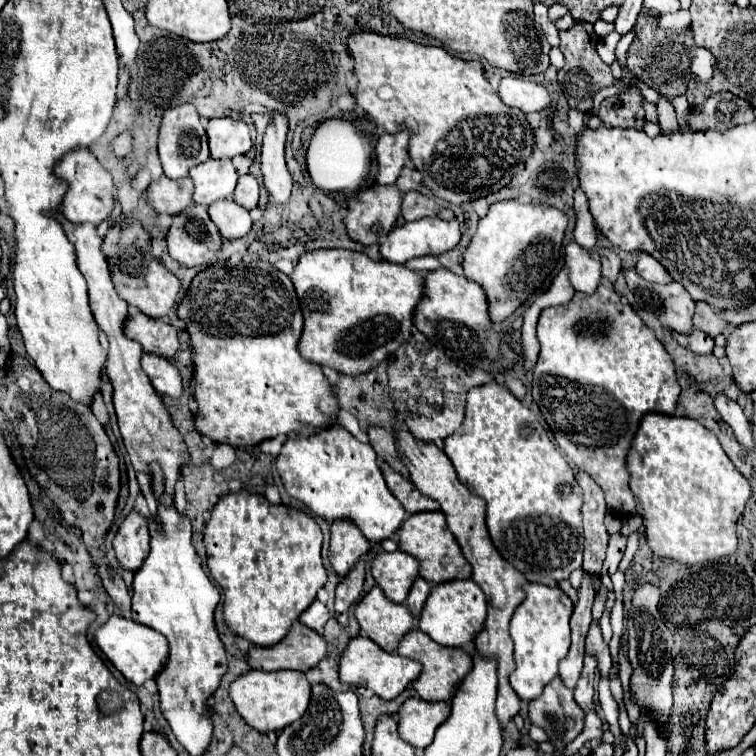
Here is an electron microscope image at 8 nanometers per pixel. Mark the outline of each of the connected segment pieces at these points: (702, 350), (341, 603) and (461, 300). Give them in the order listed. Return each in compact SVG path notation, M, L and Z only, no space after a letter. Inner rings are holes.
M692 330L692 334L672 332L672 338L680 346L684 346L684 348L696 352L696 354L712 354L712 348L714 348L714 340L710 336L706 336L704 332L700 332L700 330Z
M360 560L348 576L344 576L336 588L336 620L346 626L348 624L348 608L360 598L364 584L364 562Z
M446 268L432 270L424 276L424 298L420 298L416 308L414 326L428 340L442 346L454 362L468 362L490 374L504 372L522 358L520 352L504 344L502 334L494 330L488 318L488 302L484 290L476 282L470 282L464 276L456 276Z

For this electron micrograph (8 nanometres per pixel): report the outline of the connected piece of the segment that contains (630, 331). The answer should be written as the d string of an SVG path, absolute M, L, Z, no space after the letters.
M598 286L594 294L576 292L568 304L546 308L538 318L538 340L540 358L534 366L532 396L540 406L544 420L552 428L558 446L576 468L586 472L602 488L606 504L620 516L628 516L636 510L636 500L628 486L630 474L626 470L626 452L644 414L674 414L680 384L676 380L672 358L632 306L622 302L614 288L606 286Z

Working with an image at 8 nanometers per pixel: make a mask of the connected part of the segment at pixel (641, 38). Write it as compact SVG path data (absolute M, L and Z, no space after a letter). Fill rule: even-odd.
M642 8L634 32L636 38L628 50L628 70L636 74L642 82L646 82L650 88L660 92L664 98L672 100L684 94L686 84L690 80L708 82L712 78L714 56L708 50L694 46L694 34L690 28L682 32L664 30L658 24L658 16L648 16L648 8Z

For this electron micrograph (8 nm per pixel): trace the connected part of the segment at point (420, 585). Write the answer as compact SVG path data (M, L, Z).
M416 578L416 582L410 588L410 594L406 598L406 606L408 606L408 610L410 610L410 614L414 618L420 616L422 606L424 606L428 594L430 594L430 582L426 582L424 578Z

